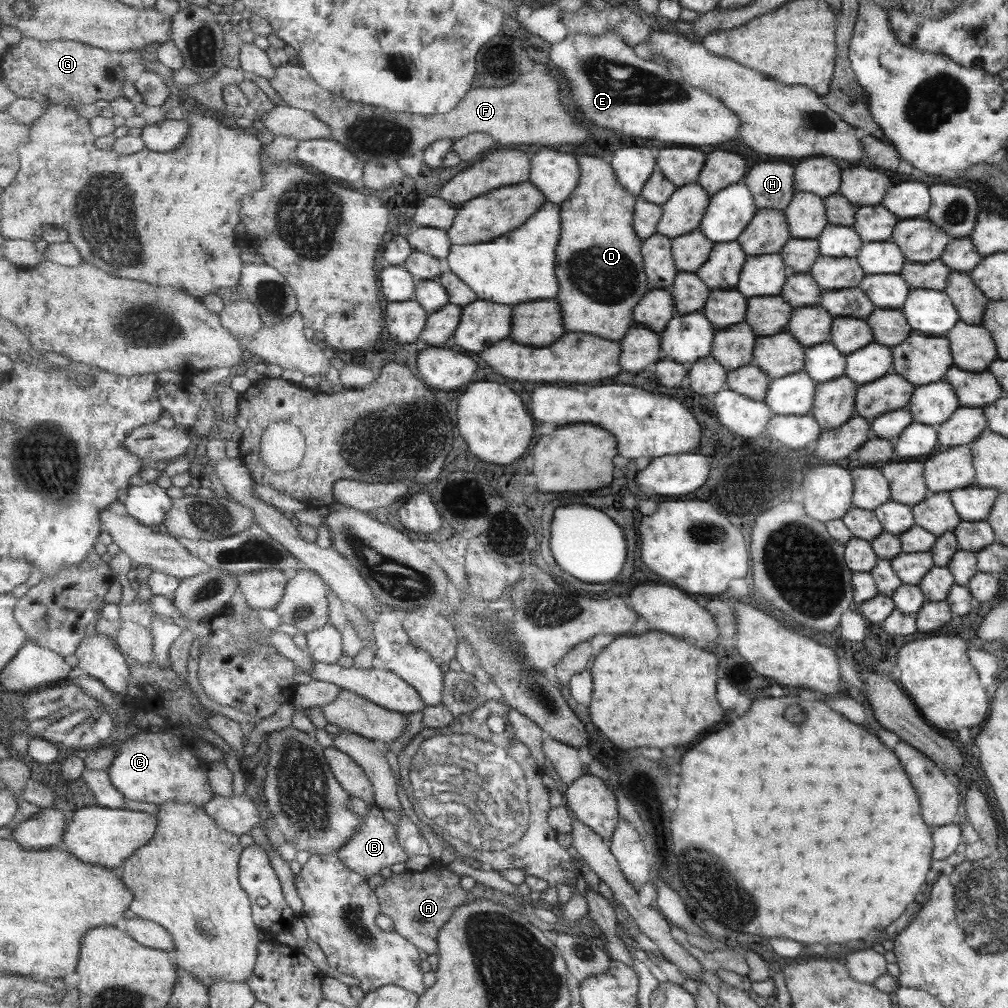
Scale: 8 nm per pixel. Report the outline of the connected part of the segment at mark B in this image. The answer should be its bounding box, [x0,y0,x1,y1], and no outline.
[338,797,410,879]

